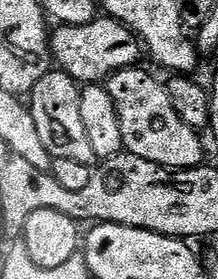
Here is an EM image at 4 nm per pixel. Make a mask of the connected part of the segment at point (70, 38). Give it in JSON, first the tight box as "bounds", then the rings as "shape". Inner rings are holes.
{"bounds":[51,17,142,85],"shape":[[[98,17],[90,25],[57,26],[51,32],[52,58],[55,66],[81,85],[96,85],[116,74],[135,68],[142,55],[139,42],[111,17]]]}

